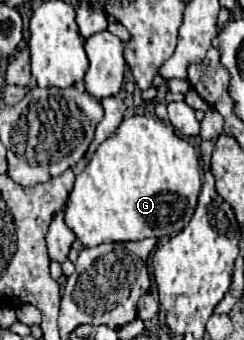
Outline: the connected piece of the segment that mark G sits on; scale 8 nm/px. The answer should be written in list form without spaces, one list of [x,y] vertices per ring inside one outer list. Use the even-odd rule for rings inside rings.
[[[133,115],[125,119],[117,131],[107,137],[95,151],[89,165],[77,175],[73,191],[65,207],[65,223],[83,243],[83,247],[97,247],[101,243],[139,241],[147,237],[171,237],[179,233],[195,213],[201,191],[201,165],[195,149],[161,119]]]

